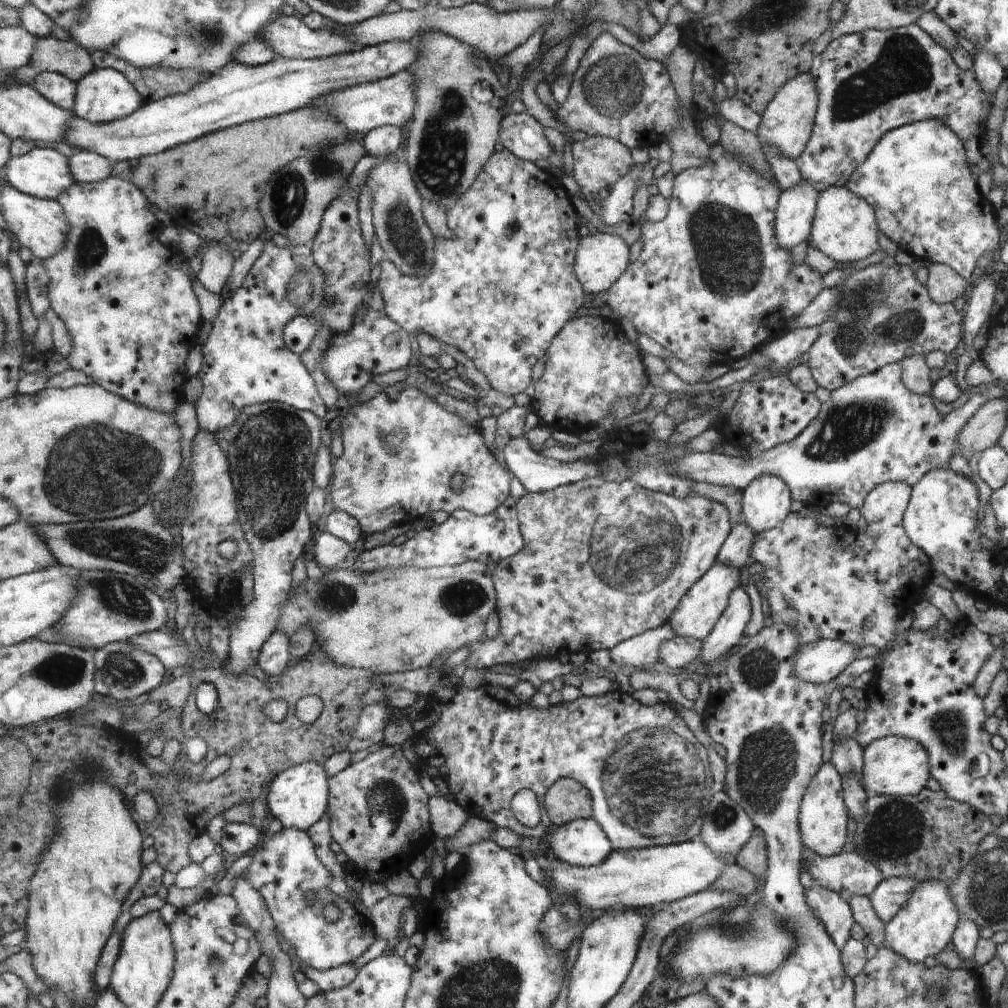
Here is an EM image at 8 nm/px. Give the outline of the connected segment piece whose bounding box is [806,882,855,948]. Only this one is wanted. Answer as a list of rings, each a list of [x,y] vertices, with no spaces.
[[[816,882],[806,891],[806,895],[812,910],[823,922],[826,933],[838,948],[842,948],[851,937],[850,928],[855,921],[849,903]]]

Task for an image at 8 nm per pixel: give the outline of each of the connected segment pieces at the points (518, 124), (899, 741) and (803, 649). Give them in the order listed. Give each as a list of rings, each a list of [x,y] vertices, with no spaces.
[[[510,112],[504,118],[500,144],[501,148],[530,162],[547,159],[552,154],[543,127],[527,112]]]
[[[890,735],[871,742],[863,748],[863,773],[861,785],[866,792],[875,795],[916,796],[926,788],[931,777],[930,755],[921,742]]]
[[[823,639],[802,644],[795,658],[795,670],[804,682],[828,685],[848,664],[856,660],[859,648],[842,640]]]

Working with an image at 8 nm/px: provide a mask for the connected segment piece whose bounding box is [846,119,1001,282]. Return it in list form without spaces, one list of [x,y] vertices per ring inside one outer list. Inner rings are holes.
[[[938,119],[915,122],[901,126],[900,128],[895,128],[880,138],[876,146],[874,146],[873,151],[868,155],[868,158],[850,175],[848,182],[846,182],[846,187],[855,192],[866,202],[871,203],[871,206],[876,212],[880,232],[882,232],[886,238],[890,238],[892,242],[896,243],[900,250],[912,254],[917,263],[931,261],[933,263],[942,263],[946,266],[950,266],[950,268],[962,276],[964,280],[970,282],[970,276],[972,276],[972,272],[974,272],[978,260],[980,260],[986,252],[992,252],[992,250],[997,249],[998,242],[1001,241],[998,240],[1000,236],[998,236],[998,226],[996,226],[997,218],[994,218],[994,208],[990,206],[990,200],[986,200],[986,196],[982,196],[982,194],[978,192],[976,182],[974,182],[972,176],[970,176],[970,170],[968,170],[968,164],[966,164],[967,152],[964,152],[965,147],[963,139],[961,139],[947,123],[940,122]]]

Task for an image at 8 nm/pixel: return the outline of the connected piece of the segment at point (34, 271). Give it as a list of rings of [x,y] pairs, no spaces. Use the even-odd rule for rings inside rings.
[[[34,258],[27,265],[26,292],[40,321],[45,318],[46,312],[53,308],[51,300],[52,278],[48,274],[48,266],[44,264],[44,261],[42,258]]]

